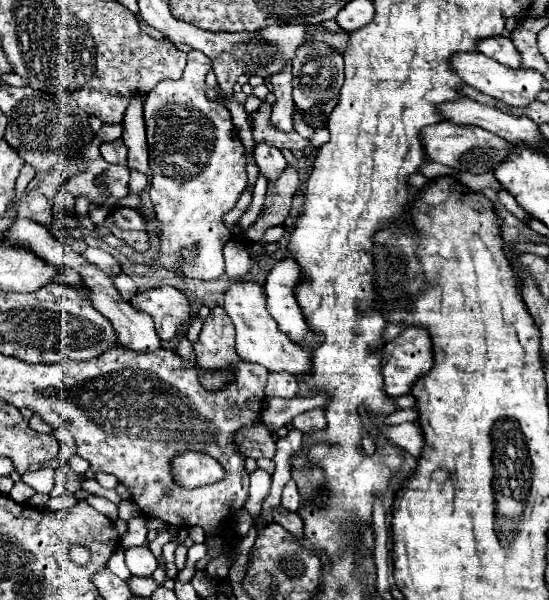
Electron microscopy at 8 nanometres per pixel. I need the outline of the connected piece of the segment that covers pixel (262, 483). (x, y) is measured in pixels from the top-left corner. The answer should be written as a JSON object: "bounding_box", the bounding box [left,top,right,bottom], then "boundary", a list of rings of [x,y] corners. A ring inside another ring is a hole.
{"bounding_box":[244,468,270,518],"boundary":[[[256,468],[252,474],[250,474],[250,496],[244,504],[244,508],[254,516],[258,518],[260,514],[260,504],[264,502],[266,494],[270,492],[270,474],[262,468]]]}

